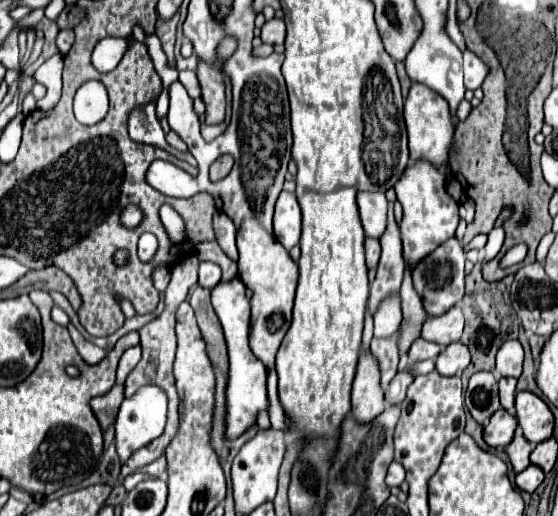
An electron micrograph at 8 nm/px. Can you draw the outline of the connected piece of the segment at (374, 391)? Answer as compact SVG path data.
M370 352L360 356L352 386L352 416L358 424L372 422L384 410L384 392L380 388L378 364Z

